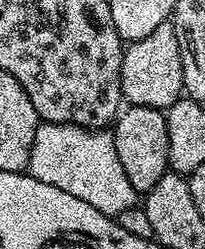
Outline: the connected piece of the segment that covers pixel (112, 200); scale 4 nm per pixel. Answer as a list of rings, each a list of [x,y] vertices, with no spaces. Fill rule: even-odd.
[[[41,122],[26,171],[38,181],[46,181],[46,185],[54,185],[54,189],[62,189],[62,193],[70,193],[70,197],[94,205],[94,209],[104,215],[114,217],[122,213],[122,209],[130,209],[138,203],[138,192],[126,178],[122,161],[118,161],[118,149],[114,149],[114,137],[108,129]]]

